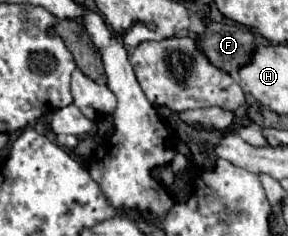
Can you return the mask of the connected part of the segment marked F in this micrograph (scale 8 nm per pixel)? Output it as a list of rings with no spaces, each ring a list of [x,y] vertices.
[[[209,23],[207,33],[199,37],[199,49],[217,65],[225,69],[225,73],[235,73],[241,65],[245,65],[253,53],[253,33],[243,29],[237,23]]]

